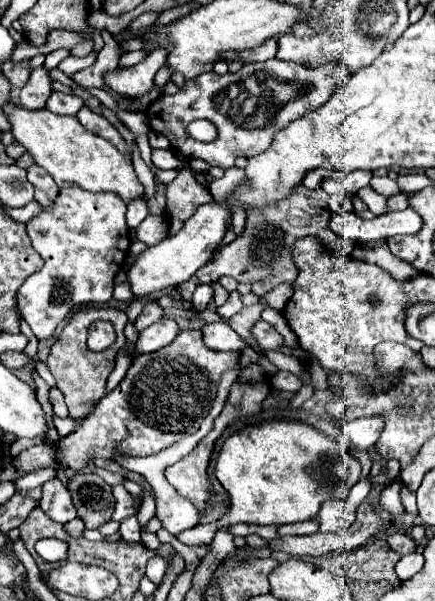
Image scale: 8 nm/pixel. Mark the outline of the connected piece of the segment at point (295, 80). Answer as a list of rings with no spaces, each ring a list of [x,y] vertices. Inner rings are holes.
[[[267,59],[263,63],[245,63],[237,73],[217,75],[211,71],[211,73],[201,73],[191,81],[185,81],[185,85],[175,95],[167,95],[167,93],[159,95],[147,107],[145,115],[151,131],[165,135],[171,141],[171,149],[179,151],[185,159],[203,159],[211,167],[229,169],[235,165],[237,157],[259,155],[263,149],[271,145],[271,139],[277,131],[281,131],[291,121],[303,117],[307,111],[313,111],[321,107],[325,101],[329,101],[333,91],[341,87],[349,79],[349,75],[351,75],[351,69],[343,63],[327,63],[319,67],[307,67],[307,65],[299,65],[293,61],[279,61],[279,59]],[[195,119],[207,119],[215,123],[217,139],[211,143],[201,143],[191,139],[185,127]]]

